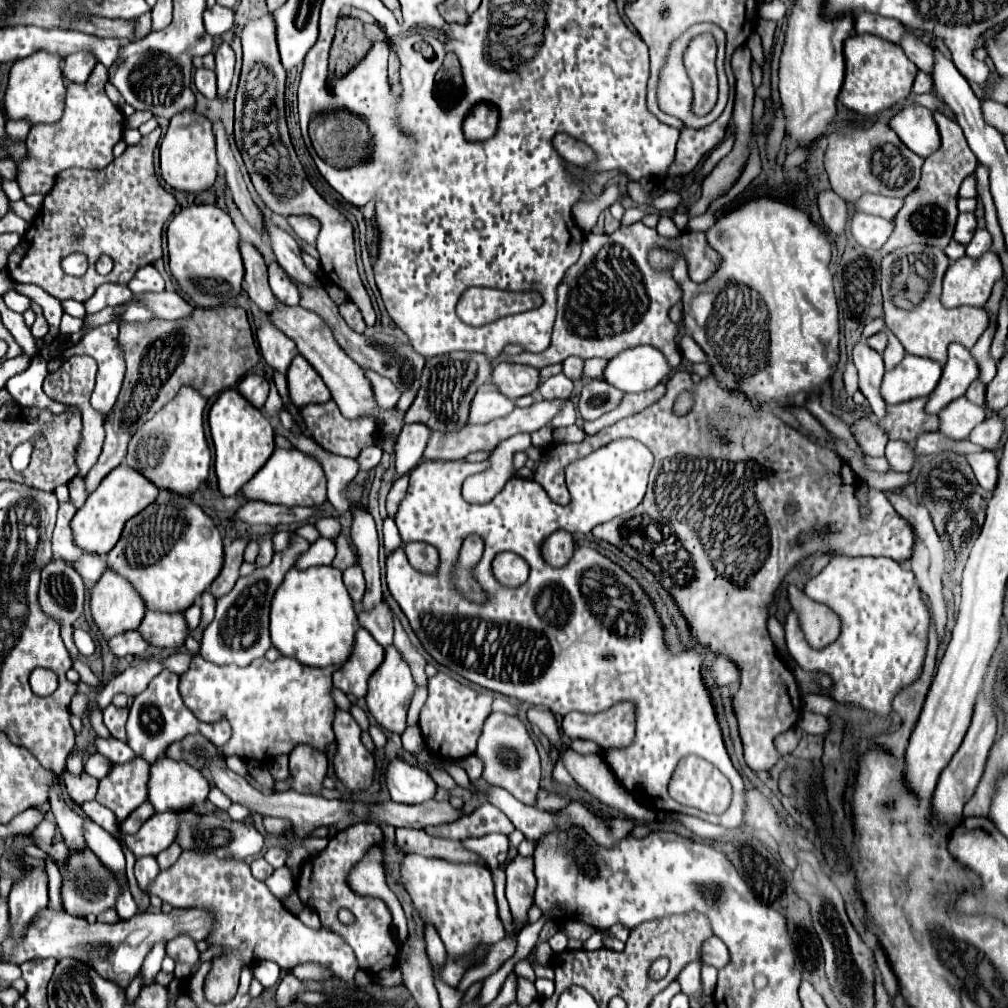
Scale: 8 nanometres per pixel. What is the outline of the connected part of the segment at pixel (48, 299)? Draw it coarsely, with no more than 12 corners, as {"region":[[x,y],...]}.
{"region":[[13,283],[13,289],[41,305],[49,333],[39,349],[59,335],[61,301],[35,285]]}

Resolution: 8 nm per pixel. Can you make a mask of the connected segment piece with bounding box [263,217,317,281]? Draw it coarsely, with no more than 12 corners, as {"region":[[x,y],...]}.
{"region":[[263,217],[277,263],[297,281],[317,277],[301,261],[297,241]]}

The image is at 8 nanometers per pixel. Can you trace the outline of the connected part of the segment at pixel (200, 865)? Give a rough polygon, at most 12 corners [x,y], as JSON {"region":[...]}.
{"region":[[183,853],[149,895],[209,907],[223,945],[205,999],[229,1003],[245,961],[331,971],[357,985],[339,933],[303,925],[243,861]]}

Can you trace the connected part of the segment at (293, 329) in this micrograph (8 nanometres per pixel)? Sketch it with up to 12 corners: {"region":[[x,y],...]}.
{"region":[[303,307],[271,313],[315,367],[345,417],[373,413],[399,433],[403,413],[377,409],[361,367],[325,319]]}

